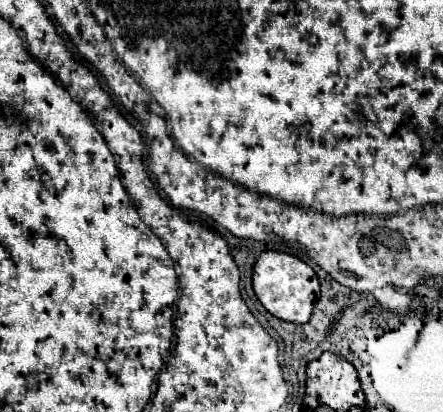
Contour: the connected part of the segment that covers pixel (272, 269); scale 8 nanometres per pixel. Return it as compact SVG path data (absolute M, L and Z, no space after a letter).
M266 250L260 254L252 272L252 286L256 298L272 316L294 324L306 324L310 320L314 300L316 300L314 292L320 292L316 272L306 262L302 262L296 256L274 252L274 250Z

